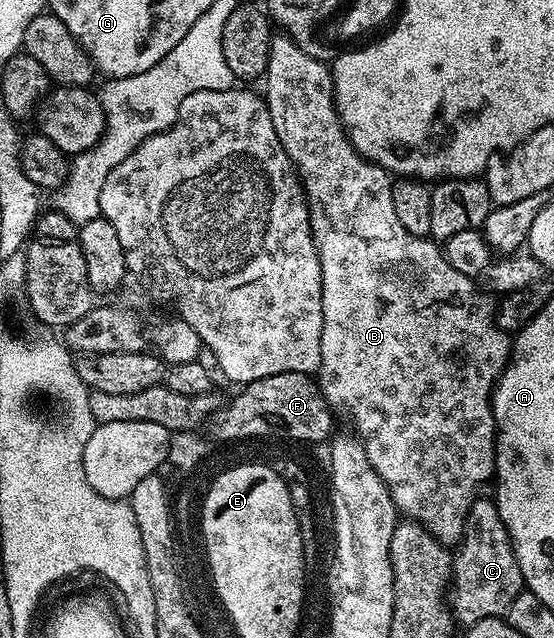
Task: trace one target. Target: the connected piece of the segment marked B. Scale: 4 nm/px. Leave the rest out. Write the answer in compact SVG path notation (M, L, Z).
M274 35L270 39L270 58L264 74L265 81L264 100L272 115L272 127L276 127L276 139L280 139L284 151L289 155L301 184L308 187L310 233L318 249L322 276L322 338L320 339L320 367L316 374L318 388L321 389L324 399L331 407L335 410L346 408L350 412L350 417L354 420L353 432L366 448L368 463L372 463L372 467L384 479L399 514L419 521L443 545L457 546L466 529L466 516L469 515L477 498L477 485L482 480L491 480L494 476L496 434L492 398L498 377L506 370L506 363L510 360L511 338L507 330L501 329L497 323L495 302L493 300L490 302L491 298L481 288L478 290L474 286L475 278L456 271L456 267L448 263L445 252L433 240L404 231L400 219L396 219L390 194L391 174L373 161L367 161L354 150L348 130L338 117L338 109L334 106L334 75L331 66L327 62L312 59L312 55L300 51L300 47L292 38Z

